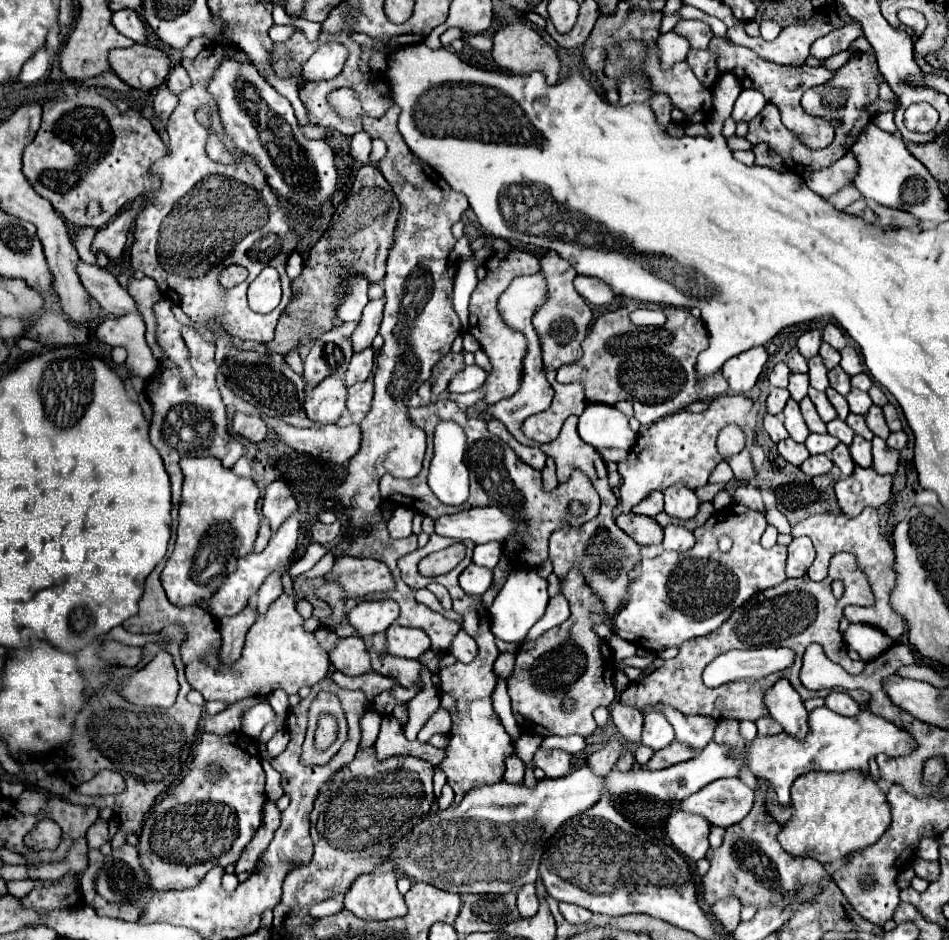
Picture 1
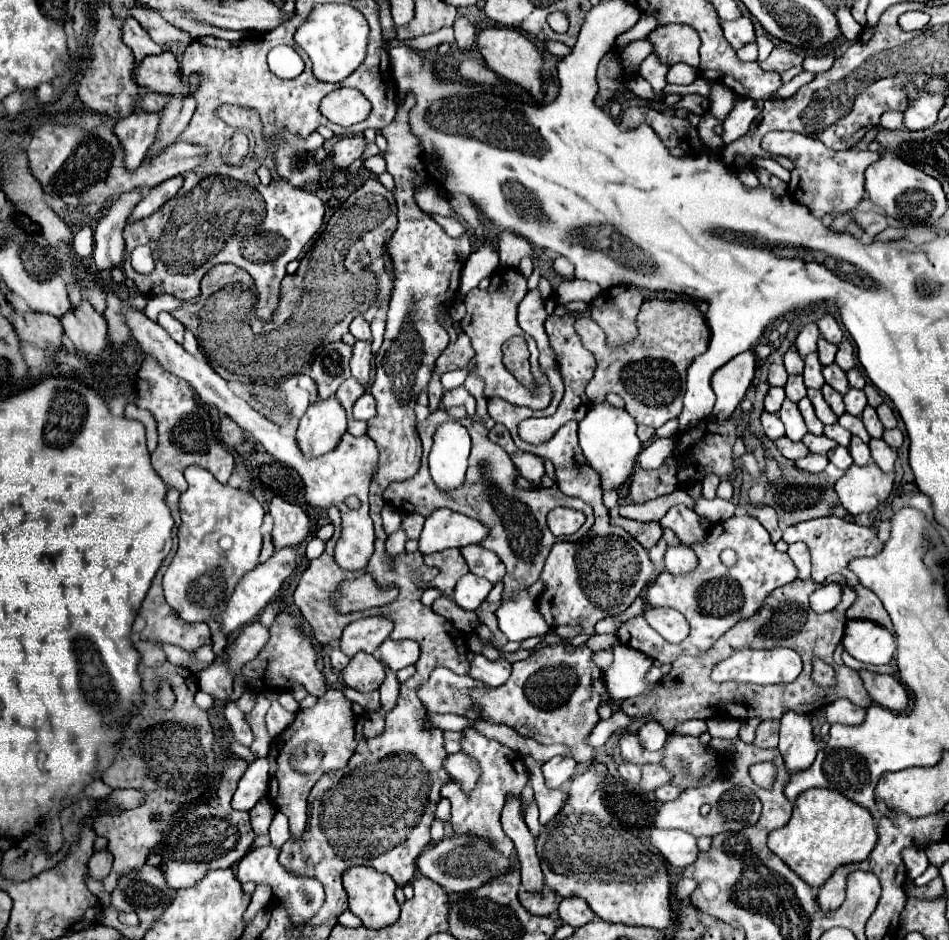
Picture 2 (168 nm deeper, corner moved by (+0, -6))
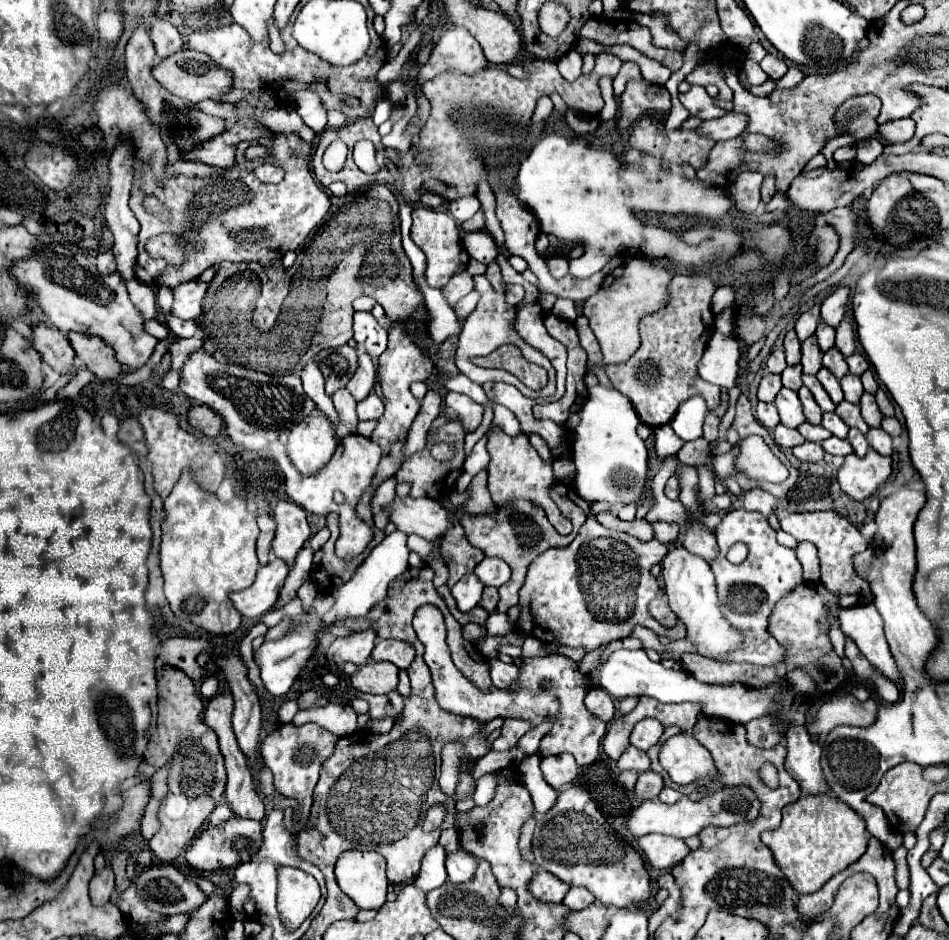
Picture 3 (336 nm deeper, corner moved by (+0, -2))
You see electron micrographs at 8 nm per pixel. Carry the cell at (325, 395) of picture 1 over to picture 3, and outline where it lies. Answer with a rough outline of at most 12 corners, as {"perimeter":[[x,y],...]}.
{"perimeter":[[324,414],[288,436],[288,458],[302,474],[326,466],[336,450]]}

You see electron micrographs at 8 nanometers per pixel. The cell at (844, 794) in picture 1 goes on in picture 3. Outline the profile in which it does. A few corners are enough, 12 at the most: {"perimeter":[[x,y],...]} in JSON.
{"perimeter":[[802,796],[764,832],[798,894],[816,892],[866,846],[862,818]]}

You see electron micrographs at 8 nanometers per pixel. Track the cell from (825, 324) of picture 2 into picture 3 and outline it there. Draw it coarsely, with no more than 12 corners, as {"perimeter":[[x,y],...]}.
{"perimeter":[[850,288],[834,290],[822,304],[822,320],[836,328],[846,312]]}

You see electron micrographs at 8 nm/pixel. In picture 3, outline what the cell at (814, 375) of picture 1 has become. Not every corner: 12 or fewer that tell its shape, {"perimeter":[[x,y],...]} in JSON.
{"perimeter":[[814,336],[802,342],[804,374],[822,368],[822,350]]}

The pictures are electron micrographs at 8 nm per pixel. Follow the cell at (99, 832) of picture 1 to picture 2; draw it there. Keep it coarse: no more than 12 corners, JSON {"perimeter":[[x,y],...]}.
{"perimeter":[[96,850],[88,862],[88,872],[102,880],[112,866],[110,850]]}

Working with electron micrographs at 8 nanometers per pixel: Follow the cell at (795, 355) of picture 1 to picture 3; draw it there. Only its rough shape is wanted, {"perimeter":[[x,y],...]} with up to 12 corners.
{"perimeter":[[794,330],[784,336],[788,366],[800,364],[800,340]]}

